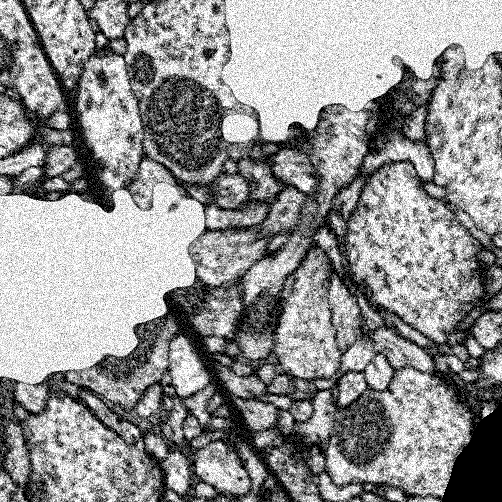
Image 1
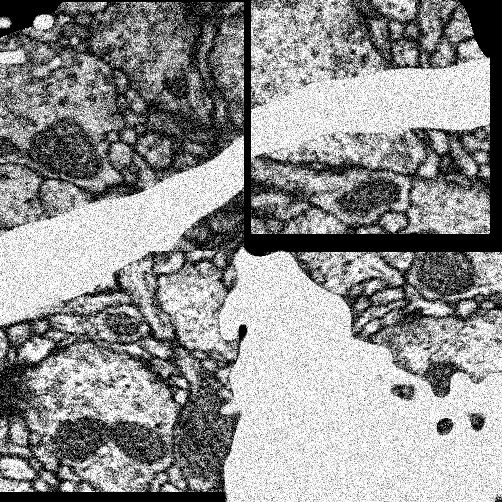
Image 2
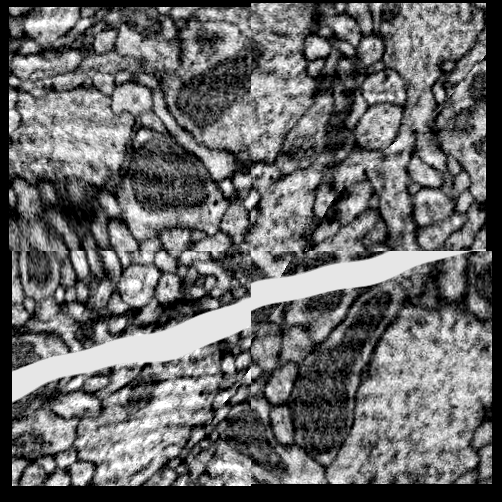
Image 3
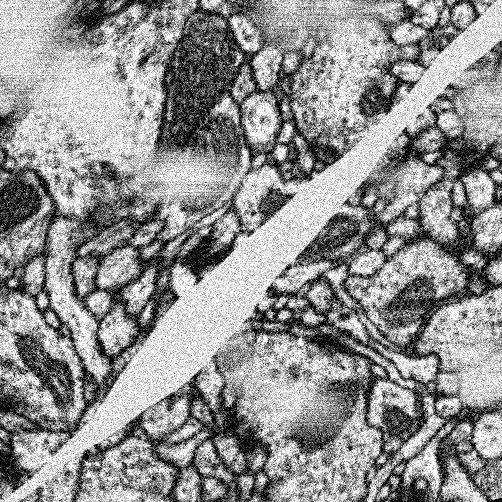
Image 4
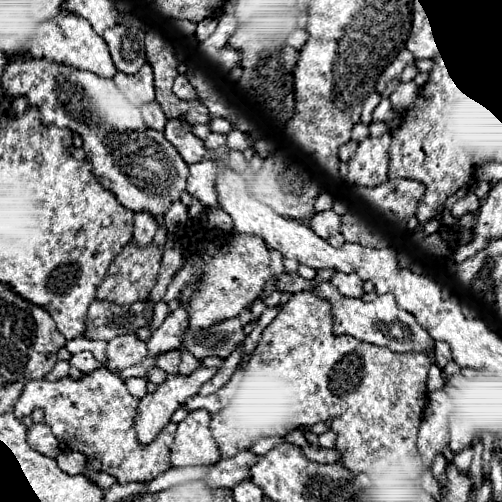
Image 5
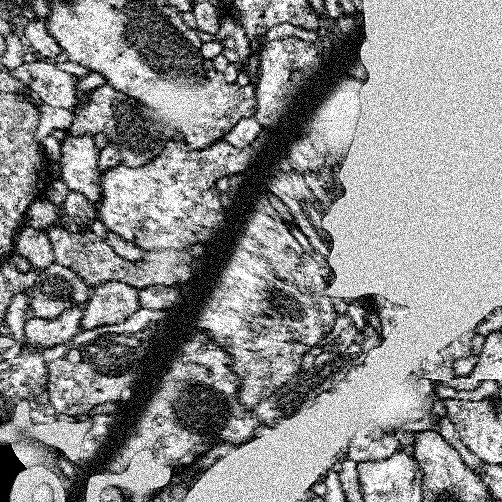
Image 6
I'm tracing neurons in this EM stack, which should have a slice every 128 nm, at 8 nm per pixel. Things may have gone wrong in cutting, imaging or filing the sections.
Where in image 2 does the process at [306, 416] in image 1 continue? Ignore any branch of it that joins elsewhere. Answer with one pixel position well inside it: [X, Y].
[386, 296]

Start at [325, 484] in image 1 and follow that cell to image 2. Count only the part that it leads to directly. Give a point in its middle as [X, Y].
[464, 307]

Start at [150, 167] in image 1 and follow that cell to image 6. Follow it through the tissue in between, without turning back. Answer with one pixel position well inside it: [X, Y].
[475, 420]

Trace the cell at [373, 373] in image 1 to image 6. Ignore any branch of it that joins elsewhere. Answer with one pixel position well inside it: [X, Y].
[49, 298]

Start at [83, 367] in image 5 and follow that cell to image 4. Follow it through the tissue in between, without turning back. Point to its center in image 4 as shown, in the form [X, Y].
[32, 278]

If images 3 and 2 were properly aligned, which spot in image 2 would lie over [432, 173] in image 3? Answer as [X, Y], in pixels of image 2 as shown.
[112, 158]

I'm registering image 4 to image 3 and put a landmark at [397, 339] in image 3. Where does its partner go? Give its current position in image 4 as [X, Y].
[139, 142]

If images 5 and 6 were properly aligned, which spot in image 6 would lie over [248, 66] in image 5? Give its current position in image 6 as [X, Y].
[104, 115]

